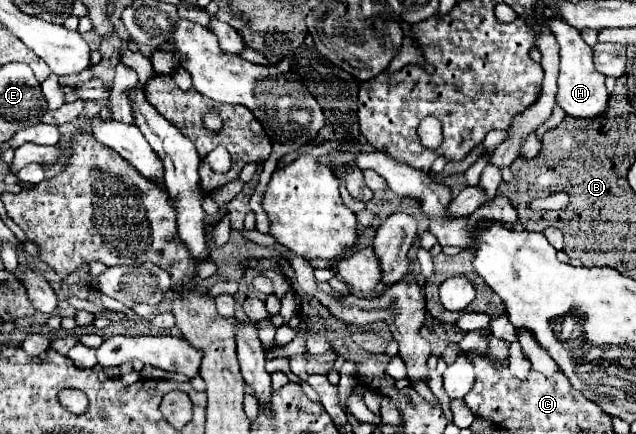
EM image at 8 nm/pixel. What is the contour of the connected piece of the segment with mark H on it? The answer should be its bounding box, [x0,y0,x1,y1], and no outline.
[549,19,609,117]

